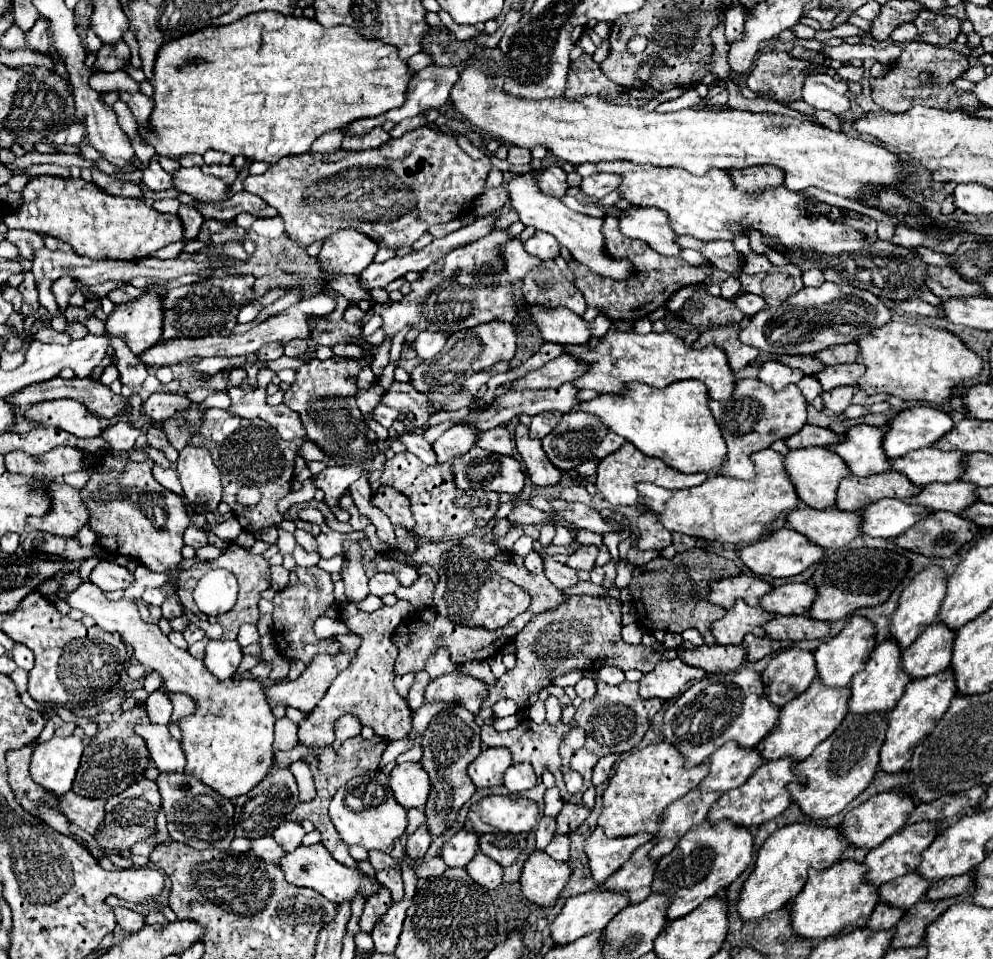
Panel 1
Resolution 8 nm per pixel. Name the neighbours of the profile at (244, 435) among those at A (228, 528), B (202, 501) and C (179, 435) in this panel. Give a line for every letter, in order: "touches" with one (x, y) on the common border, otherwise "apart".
A: touches (238, 522)
B: touches (214, 465)
C: touches (200, 427)

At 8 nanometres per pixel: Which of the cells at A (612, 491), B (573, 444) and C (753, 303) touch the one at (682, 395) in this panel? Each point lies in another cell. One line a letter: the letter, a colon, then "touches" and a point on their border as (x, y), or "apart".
A: touches (664, 461)
B: touches (596, 415)
C: apart

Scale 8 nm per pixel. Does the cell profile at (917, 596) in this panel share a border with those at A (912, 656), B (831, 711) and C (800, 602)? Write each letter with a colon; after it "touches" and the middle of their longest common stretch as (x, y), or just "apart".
A: touches (919, 635)
B: apart
C: apart

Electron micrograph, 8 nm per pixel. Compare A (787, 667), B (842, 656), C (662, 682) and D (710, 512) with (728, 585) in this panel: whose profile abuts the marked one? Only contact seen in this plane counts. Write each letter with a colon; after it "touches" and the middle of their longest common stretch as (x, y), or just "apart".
A: apart
B: apart
C: apart
D: apart

